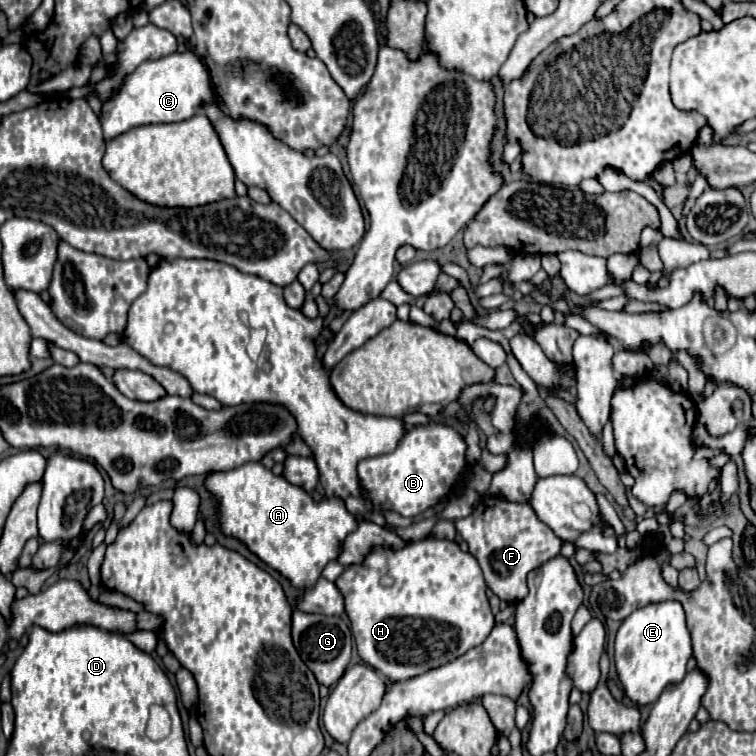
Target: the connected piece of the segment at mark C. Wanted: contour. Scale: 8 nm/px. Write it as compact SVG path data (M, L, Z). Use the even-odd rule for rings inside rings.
M191 50L183 54L175 52L157 60L147 60L133 74L129 74L121 92L117 92L117 96L109 100L109 104L103 104L103 116L99 118L99 122L103 126L105 140L111 140L135 126L189 120L197 110L211 102L211 76L201 58Z

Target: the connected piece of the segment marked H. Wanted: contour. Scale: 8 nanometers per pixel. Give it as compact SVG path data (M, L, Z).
M427 536L417 542L407 542L399 550L389 546L373 546L363 562L349 564L335 584L343 594L345 612L351 620L351 630L361 660L395 682L419 676L459 658L469 648L479 646L495 626L485 594L487 584L479 562L473 554L463 552L451 540Z

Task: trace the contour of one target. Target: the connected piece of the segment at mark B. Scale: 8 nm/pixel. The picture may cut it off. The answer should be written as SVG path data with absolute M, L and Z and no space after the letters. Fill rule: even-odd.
M441 422L415 426L395 452L363 460L357 470L363 488L369 492L369 500L379 510L395 510L405 518L417 518L445 498L453 484L463 480L463 472L467 470L465 440L455 428Z

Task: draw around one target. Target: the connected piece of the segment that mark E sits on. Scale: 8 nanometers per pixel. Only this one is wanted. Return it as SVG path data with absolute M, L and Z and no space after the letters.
M677 600L647 604L631 612L617 630L615 638L615 666L625 694L633 704L653 704L669 684L683 680L687 662L693 654L691 630L687 628L685 608Z

